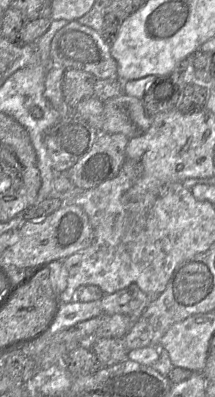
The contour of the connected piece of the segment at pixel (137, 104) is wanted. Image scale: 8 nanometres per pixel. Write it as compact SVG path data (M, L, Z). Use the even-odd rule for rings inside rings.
M121 94L104 101L104 124L101 133L120 133L129 139L144 134L152 123L142 99Z

